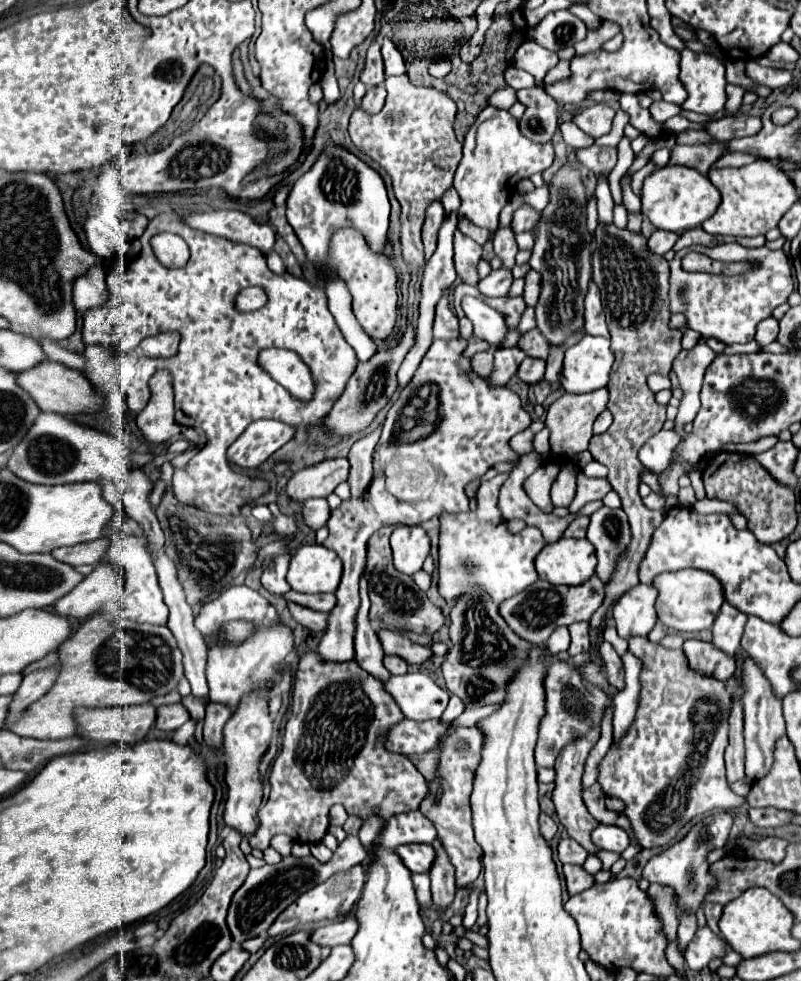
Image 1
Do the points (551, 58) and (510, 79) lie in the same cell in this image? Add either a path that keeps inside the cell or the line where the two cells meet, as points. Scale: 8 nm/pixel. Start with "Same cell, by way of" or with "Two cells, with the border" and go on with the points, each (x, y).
Two cells, with the border (512, 63), (513, 66), (516, 66), (517, 68), (520, 68), (521, 70), (524, 70), (525, 72), (532, 74), (532, 77), (535, 79), (536, 85)

